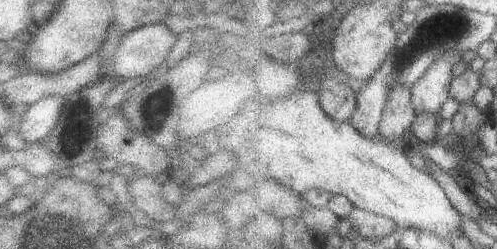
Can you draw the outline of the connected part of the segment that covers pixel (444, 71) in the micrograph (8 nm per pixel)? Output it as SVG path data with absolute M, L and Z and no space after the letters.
M451 49L447 55L437 59L433 67L427 71L413 88L413 103L417 113L430 114L440 120L439 112L447 99L450 98L450 91L455 75L455 65L463 59L463 53L457 49Z

